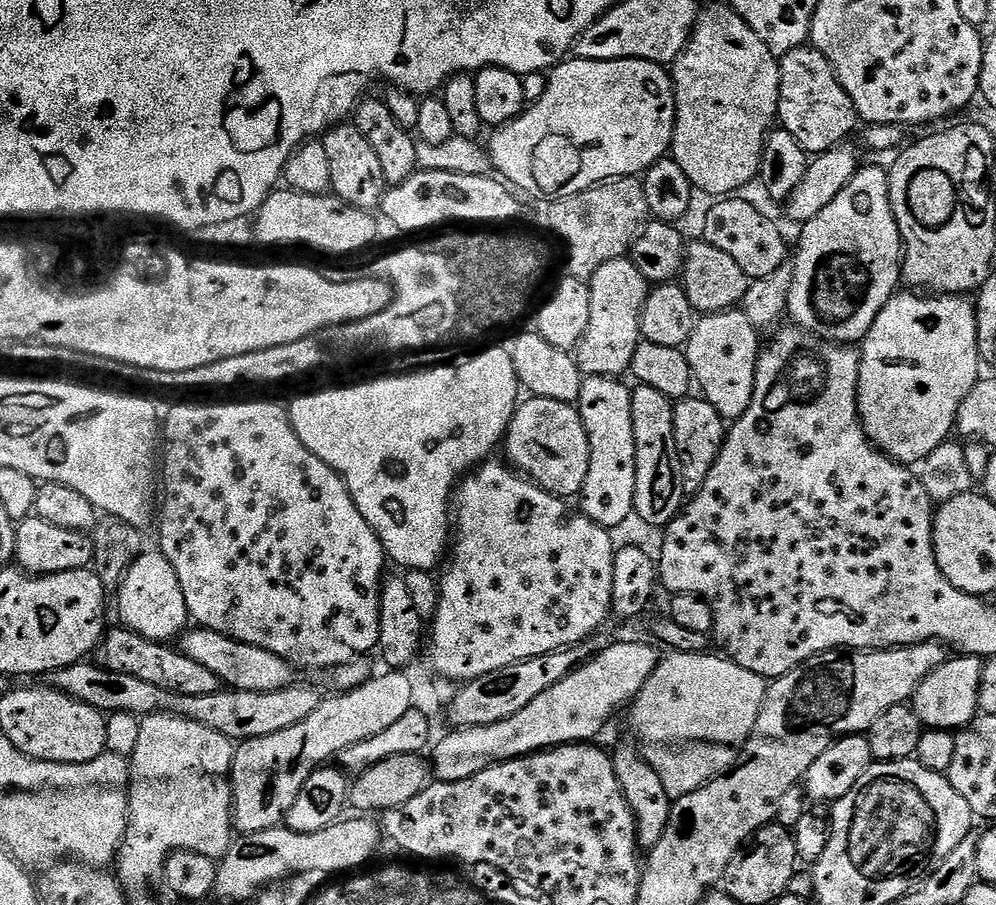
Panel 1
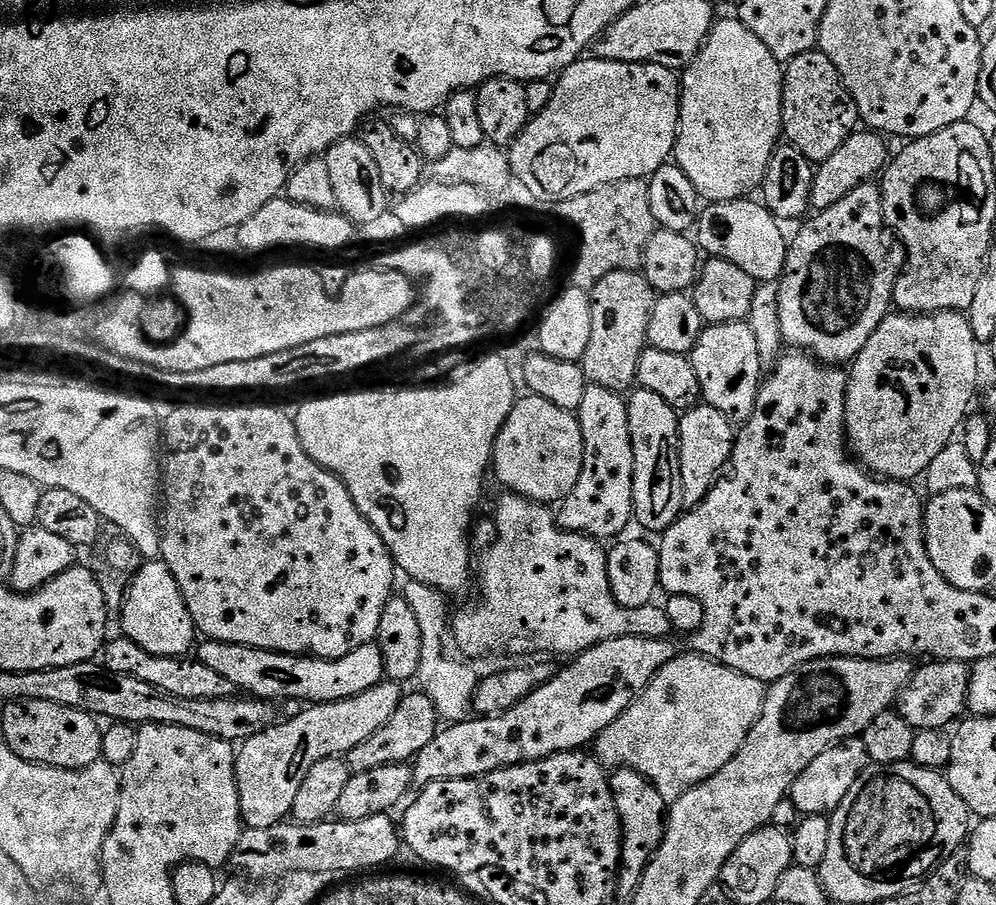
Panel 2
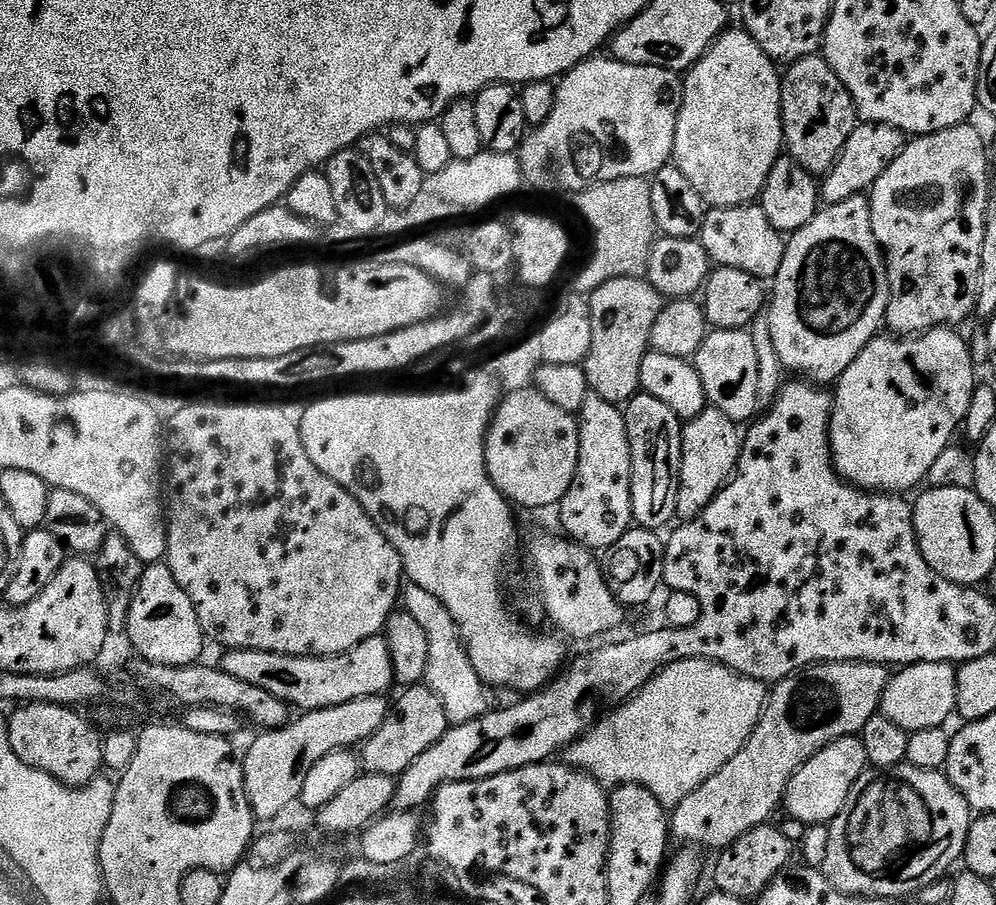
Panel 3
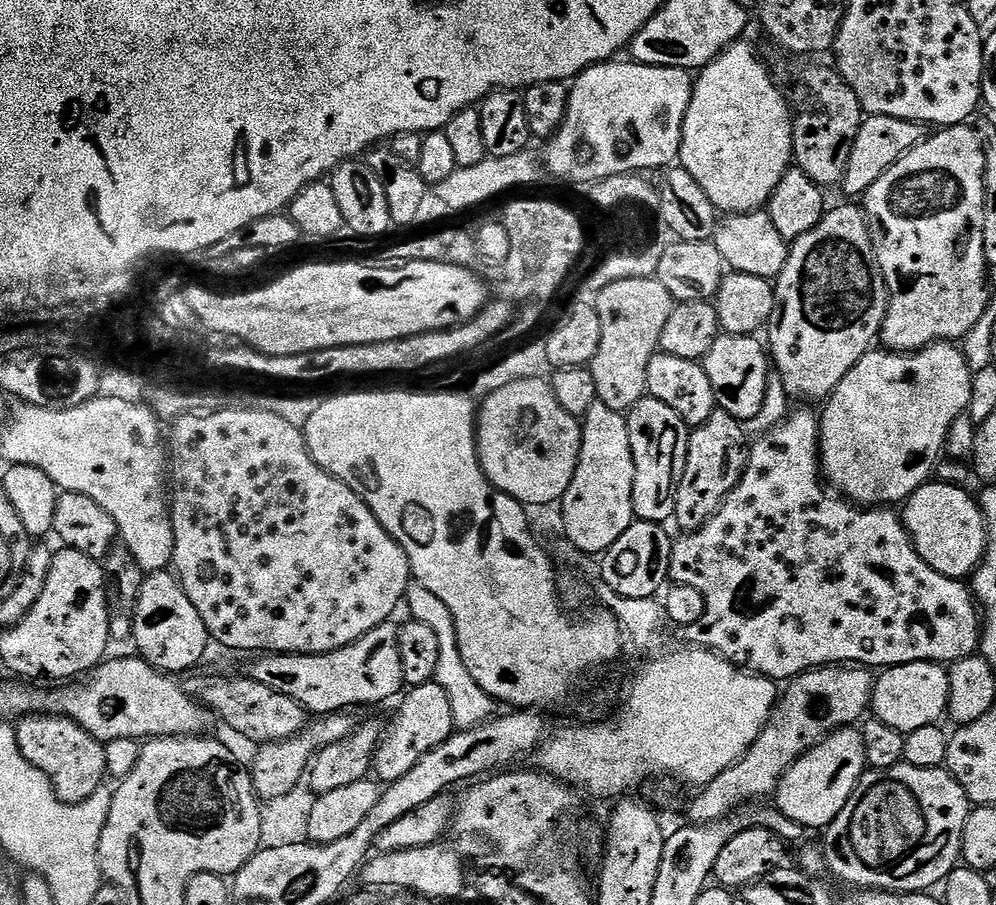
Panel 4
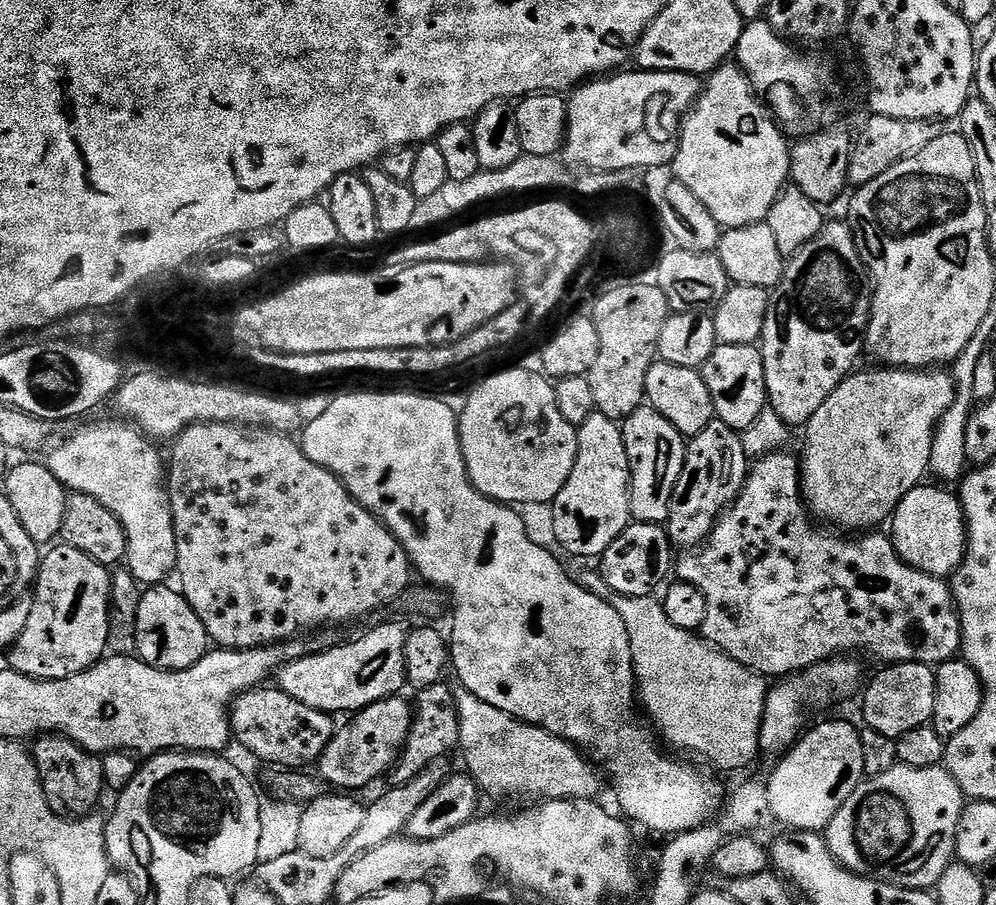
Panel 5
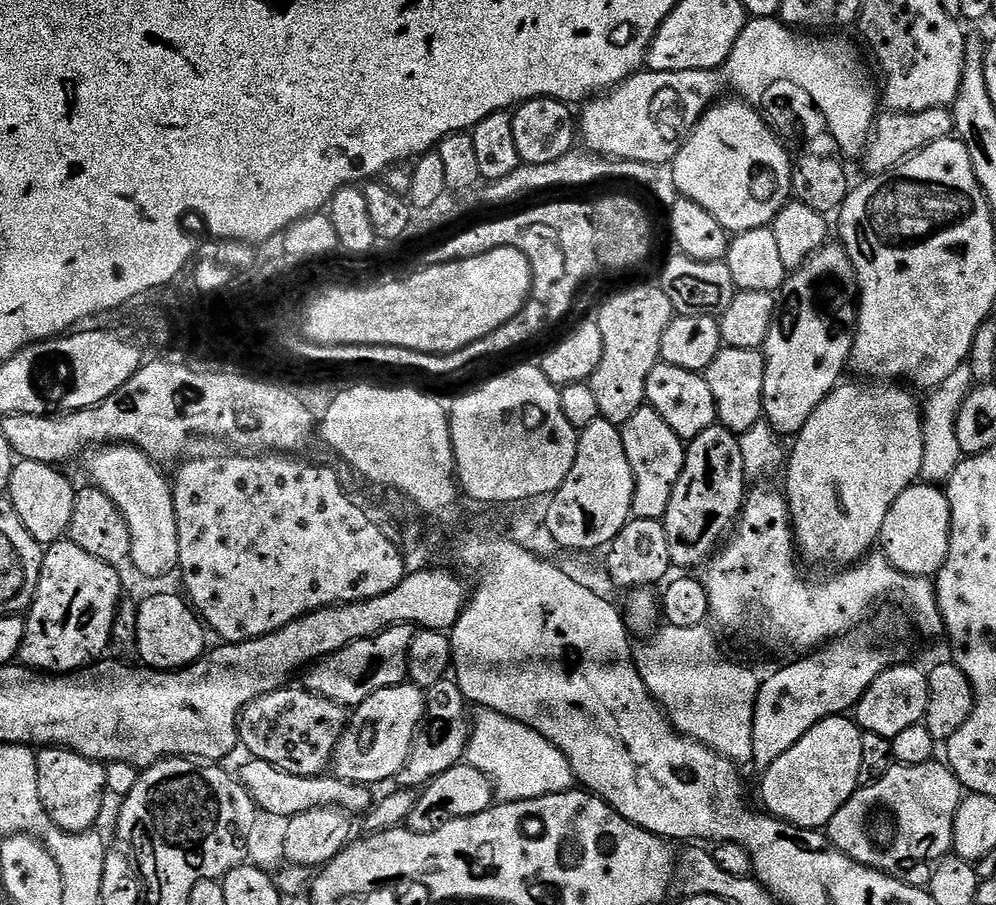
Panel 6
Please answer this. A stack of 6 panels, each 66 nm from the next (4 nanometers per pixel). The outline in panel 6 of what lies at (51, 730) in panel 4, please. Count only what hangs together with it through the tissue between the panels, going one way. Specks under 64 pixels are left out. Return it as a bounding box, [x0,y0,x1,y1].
[36,746,106,832]

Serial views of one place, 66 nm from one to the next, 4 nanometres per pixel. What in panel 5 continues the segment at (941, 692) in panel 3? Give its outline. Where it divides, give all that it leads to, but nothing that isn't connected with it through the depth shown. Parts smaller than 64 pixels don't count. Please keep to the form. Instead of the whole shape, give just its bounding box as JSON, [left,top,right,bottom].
[863,664,936,740]

